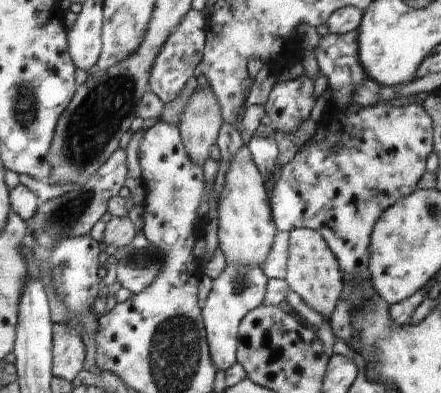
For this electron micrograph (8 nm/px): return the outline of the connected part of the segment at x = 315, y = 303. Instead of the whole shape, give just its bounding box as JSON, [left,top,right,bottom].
[285,228,346,318]

